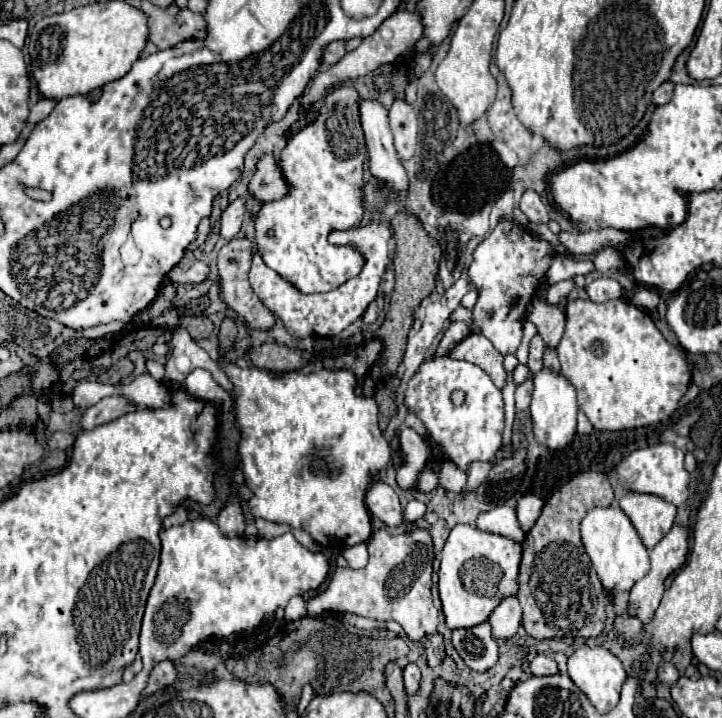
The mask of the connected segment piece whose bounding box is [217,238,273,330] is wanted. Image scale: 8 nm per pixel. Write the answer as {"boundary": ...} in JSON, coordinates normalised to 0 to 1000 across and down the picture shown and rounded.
{"boundary":[[[317,334],[306,348],[303,348],[303,382],[306,382],[306,415],[309,421],[325,432],[328,437],[334,437],[342,451],[348,457],[359,457],[359,460],[370,460],[378,454],[378,437],[375,432],[370,432],[361,418],[353,412],[350,401],[345,398],[345,390],[342,390],[342,382],[345,382],[345,373],[348,373],[348,357],[350,357],[350,340],[348,334]]]}

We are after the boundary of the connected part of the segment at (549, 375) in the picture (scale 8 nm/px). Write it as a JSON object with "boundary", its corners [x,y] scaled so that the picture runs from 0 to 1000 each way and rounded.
{"boundary":[[[752,510],[738,524],[738,557],[735,557],[735,585],[738,585],[738,604],[747,618],[763,624],[763,627],[780,627],[796,604],[799,593],[799,554],[796,554],[796,538],[766,513]]]}

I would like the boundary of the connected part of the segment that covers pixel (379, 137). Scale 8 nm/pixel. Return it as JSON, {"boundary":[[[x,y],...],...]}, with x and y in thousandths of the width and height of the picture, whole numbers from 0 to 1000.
{"boundary":[[[506,136],[497,142],[497,162],[506,184],[514,242],[558,270],[564,265],[564,242],[544,203],[533,148],[522,136]]]}

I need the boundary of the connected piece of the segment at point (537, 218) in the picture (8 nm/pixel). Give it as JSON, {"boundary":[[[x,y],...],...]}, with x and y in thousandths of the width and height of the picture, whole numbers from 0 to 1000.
{"boundary":[[[730,265],[730,267],[722,273],[719,290],[722,290],[722,295],[733,304],[733,309],[741,309],[741,312],[760,309],[760,295],[758,295],[755,284],[749,281],[749,273],[747,273],[744,267],[738,267],[738,265]]]}

